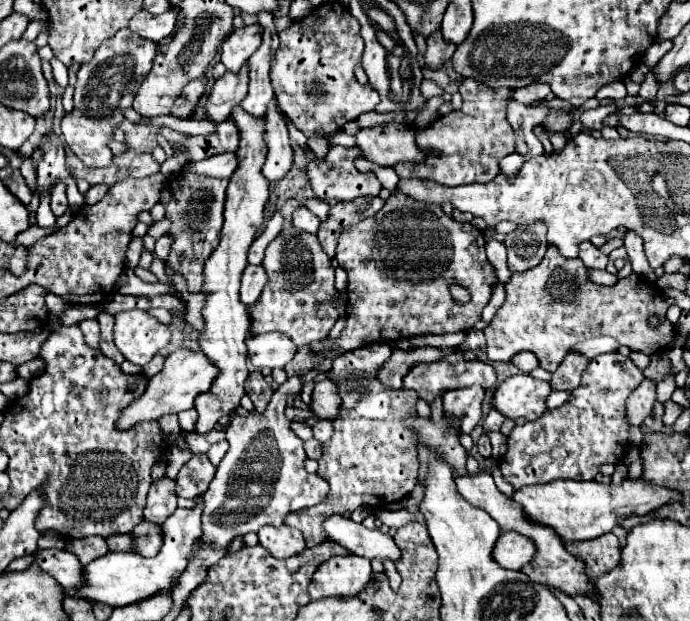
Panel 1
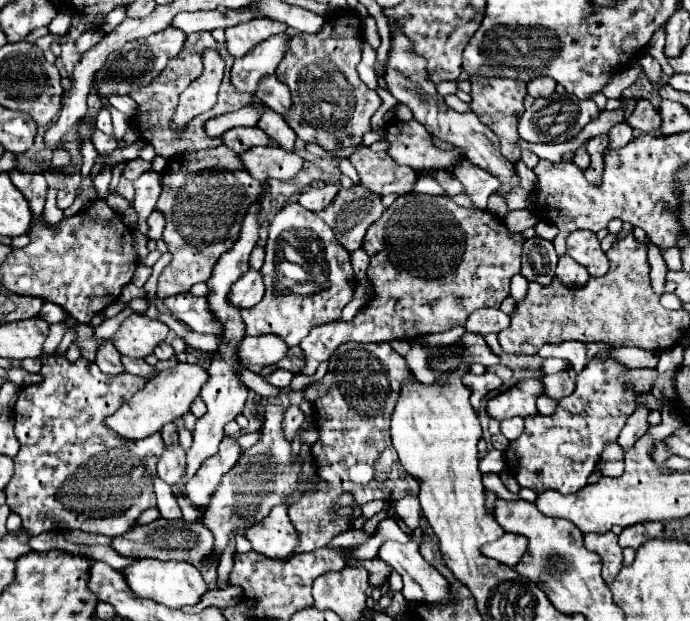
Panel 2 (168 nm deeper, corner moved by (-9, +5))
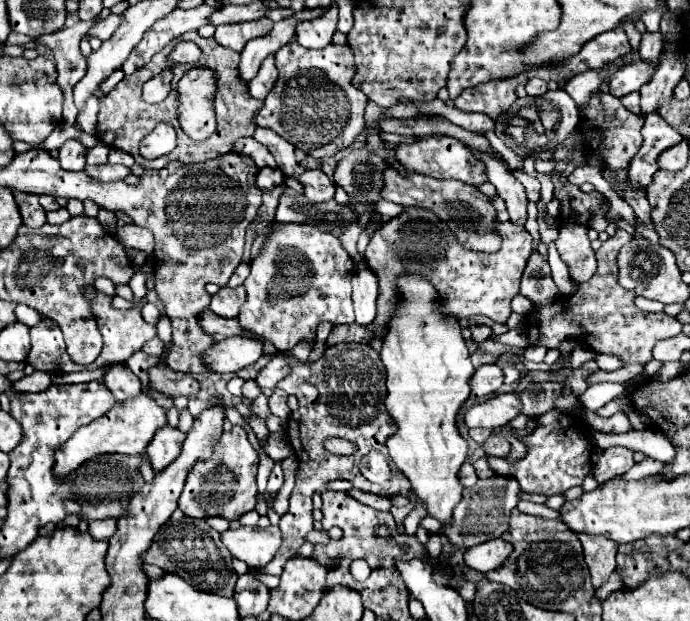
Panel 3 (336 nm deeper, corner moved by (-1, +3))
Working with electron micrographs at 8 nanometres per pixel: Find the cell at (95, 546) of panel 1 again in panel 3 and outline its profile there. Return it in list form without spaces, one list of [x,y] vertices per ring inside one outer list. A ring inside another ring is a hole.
[[[197,520],[197,526],[189,522],[181,522],[181,524],[167,522],[155,536],[149,552],[145,554],[145,562],[157,564],[165,572],[179,574],[183,580],[187,580],[187,584],[211,594],[233,596],[235,582],[239,578],[231,566],[233,562],[231,552],[227,552],[227,548],[223,546],[219,532],[213,530],[205,520]]]

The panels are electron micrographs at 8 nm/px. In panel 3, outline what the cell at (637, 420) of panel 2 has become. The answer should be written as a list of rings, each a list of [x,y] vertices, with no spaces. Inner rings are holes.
[[[607,448],[599,462],[593,466],[593,476],[597,484],[603,484],[615,476],[621,476],[633,466],[633,452],[627,448]]]

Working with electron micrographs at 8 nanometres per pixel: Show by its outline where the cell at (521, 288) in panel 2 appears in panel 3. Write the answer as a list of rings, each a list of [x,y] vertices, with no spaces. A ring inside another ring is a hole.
[[[517,294],[517,296],[513,298],[511,306],[513,306],[513,312],[517,312],[517,314],[527,314],[527,312],[533,310],[533,304],[531,304],[525,296],[521,296],[521,294]]]

